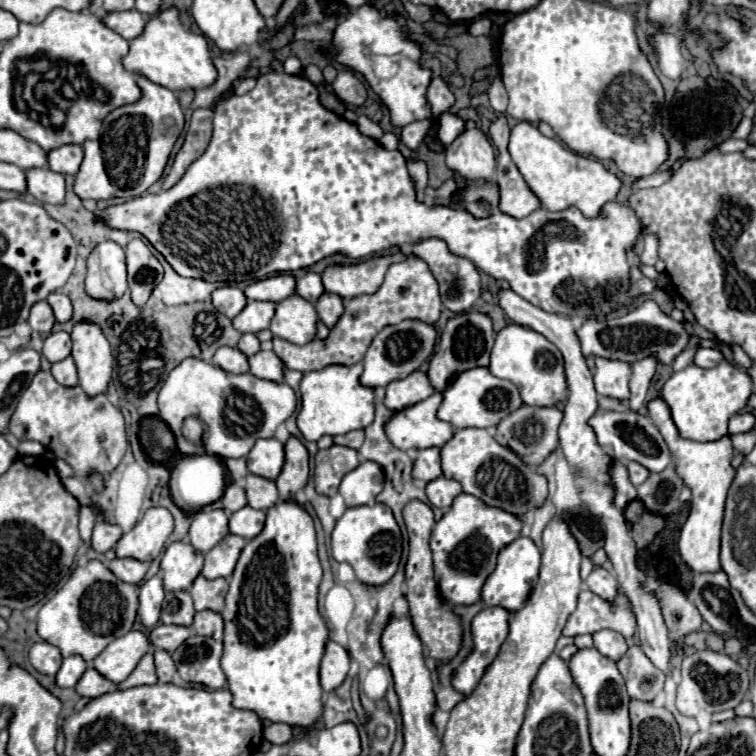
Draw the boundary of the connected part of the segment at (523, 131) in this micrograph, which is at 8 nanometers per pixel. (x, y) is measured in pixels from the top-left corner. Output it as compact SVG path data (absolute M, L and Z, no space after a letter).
M526 121L518 123L512 129L508 149L526 185L548 211L564 211L568 207L576 207L584 217L598 217L602 207L608 201L614 201L622 187L622 181L614 173L610 173L598 159L570 151L566 145L560 145L560 141L544 137Z

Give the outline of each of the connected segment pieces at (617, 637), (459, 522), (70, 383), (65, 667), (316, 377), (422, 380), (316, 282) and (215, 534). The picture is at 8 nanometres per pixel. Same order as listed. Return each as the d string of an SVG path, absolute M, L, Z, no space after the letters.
M598 631L592 635L594 637L594 647L608 659L612 661L620 661L620 657L624 657L624 653L628 651L628 645L624 641L624 637L620 633L614 631Z
M458 495L444 517L434 525L430 549L434 555L434 579L440 597L452 605L474 605L480 601L480 591L488 575L496 569L500 549L520 537L522 521L502 509L486 507L472 495Z
M66 357L60 363L54 363L52 365L52 377L64 387L76 387L78 385L78 375L76 375L76 365L74 365L72 357Z
M70 655L64 659L60 671L56 673L56 683L58 687L74 687L78 683L78 679L82 677L84 669L88 667L88 663L80 657L80 655Z
M362 363L328 365L320 371L310 371L300 381L302 409L296 417L298 429L306 441L318 441L322 435L342 435L354 429L366 429L374 421L374 391L360 385L358 377Z
M414 371L412 375L408 375L406 379L400 381L392 381L386 387L386 397L384 397L384 405L394 413L400 409L408 409L424 399L428 399L434 393L428 375L422 371Z
M306 273L304 277L298 279L298 287L296 293L300 297L304 297L310 303L316 303L320 299L320 295L324 293L324 285L322 285L322 277L316 273Z
M202 509L192 517L190 543L196 551L206 553L228 535L228 517L222 509Z

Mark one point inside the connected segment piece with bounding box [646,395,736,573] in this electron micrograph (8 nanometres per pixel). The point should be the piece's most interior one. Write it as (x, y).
(706, 468)

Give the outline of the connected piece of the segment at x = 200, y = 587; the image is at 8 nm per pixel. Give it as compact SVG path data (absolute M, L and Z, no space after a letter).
M202 575L196 577L190 595L194 599L194 607L196 611L204 611L204 609L212 609L216 613L222 611L224 607L224 597L228 591L228 581L226 579L206 579Z

